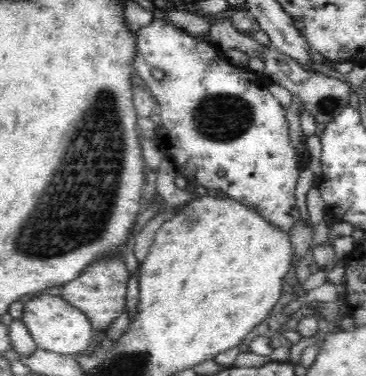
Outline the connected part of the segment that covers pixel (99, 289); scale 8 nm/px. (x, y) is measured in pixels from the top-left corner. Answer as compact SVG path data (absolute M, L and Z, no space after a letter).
M102 258L92 262L78 278L62 285L59 294L68 304L80 308L91 322L95 331L106 331L126 307L126 290L130 273L124 258Z

